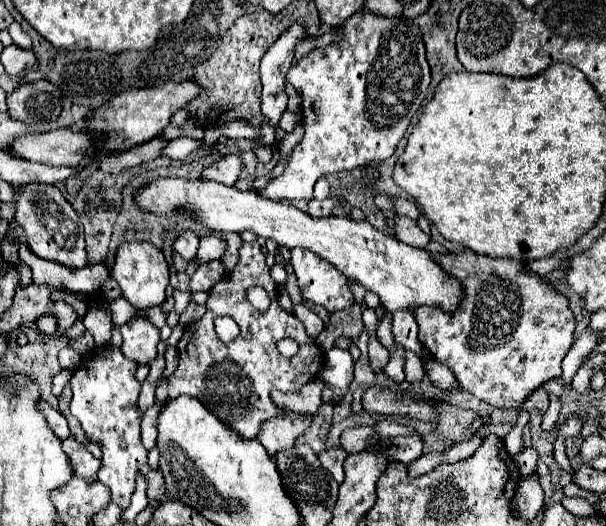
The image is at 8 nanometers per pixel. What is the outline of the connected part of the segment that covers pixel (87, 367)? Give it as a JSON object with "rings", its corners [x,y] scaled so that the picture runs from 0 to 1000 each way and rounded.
{"rings":[[[172,660],[158,663],[149,679],[135,683],[132,698],[119,713],[119,766],[116,781],[119,789],[135,804],[135,816],[152,838],[165,842],[165,854],[172,861],[168,888],[162,895],[162,911],[182,930],[185,952],[208,968],[215,960],[215,945],[224,930],[224,907],[234,903],[241,911],[241,941],[244,941],[244,964],[267,960],[274,952],[274,930],[271,930],[271,907],[261,892],[251,892],[244,884],[244,857],[234,846],[231,835],[231,778],[228,778],[228,751],[231,751],[231,728],[221,721],[228,694],[218,694],[198,663]]]}

